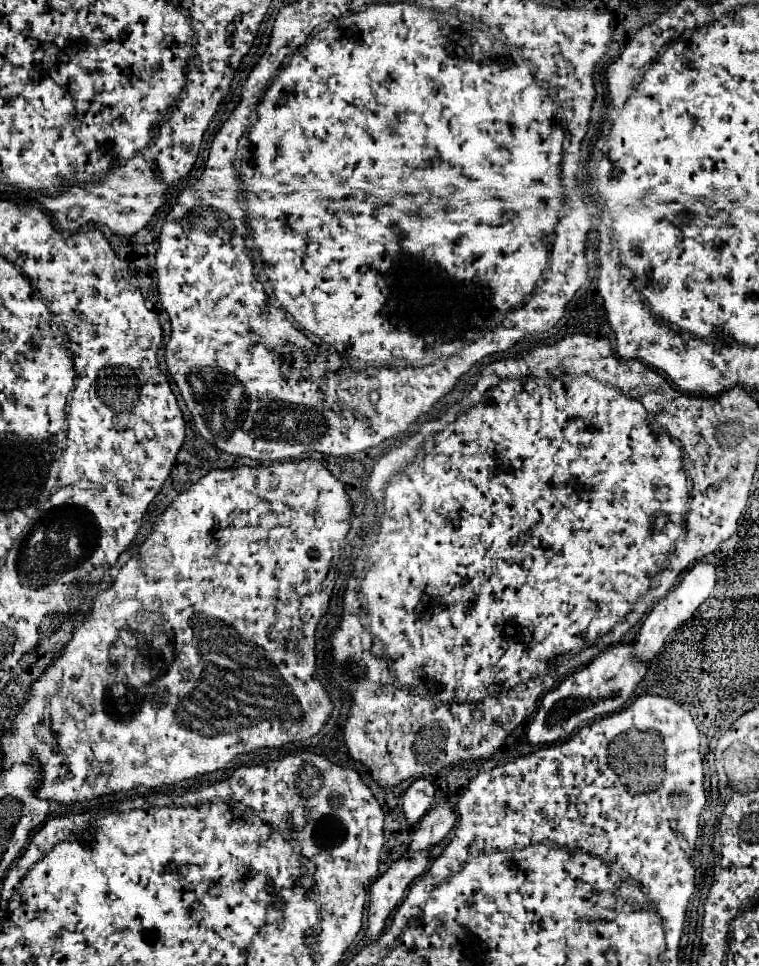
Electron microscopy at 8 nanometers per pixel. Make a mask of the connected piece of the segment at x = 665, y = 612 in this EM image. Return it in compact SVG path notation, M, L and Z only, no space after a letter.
M695 562L687 574L683 576L683 580L663 598L655 604L655 608L649 612L649 616L645 618L643 626L641 626L641 632L635 640L635 654L641 658L641 660L651 660L663 646L665 638L677 628L681 626L685 620L689 620L693 616L693 612L699 608L701 602L707 600L707 596L713 592L715 588L717 576L717 565L711 564L711 562Z

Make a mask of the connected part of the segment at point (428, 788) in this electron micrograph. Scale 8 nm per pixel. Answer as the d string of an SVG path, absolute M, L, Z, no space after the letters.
M417 778L405 792L403 796L403 812L407 816L409 822L417 822L421 816L427 814L427 810L431 808L435 796L435 786L433 782L425 780L425 778Z

